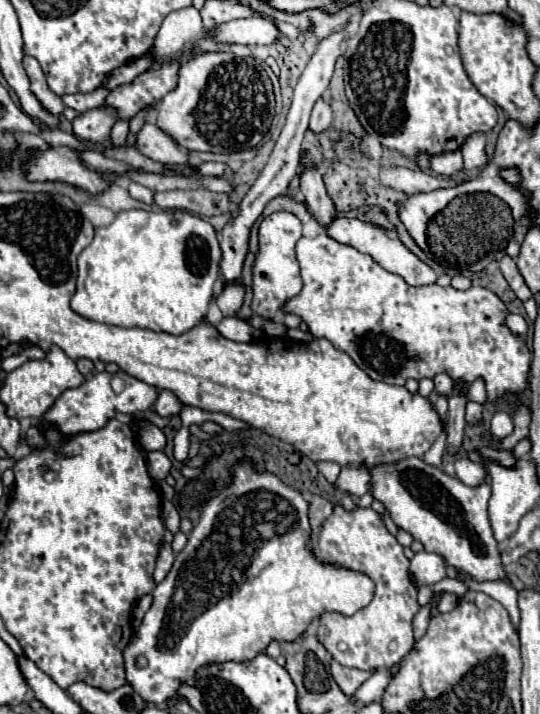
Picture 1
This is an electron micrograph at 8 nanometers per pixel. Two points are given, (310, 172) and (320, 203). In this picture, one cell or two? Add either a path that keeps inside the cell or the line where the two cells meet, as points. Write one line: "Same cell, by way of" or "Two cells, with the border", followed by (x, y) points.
Same cell, by way of (323, 200)

